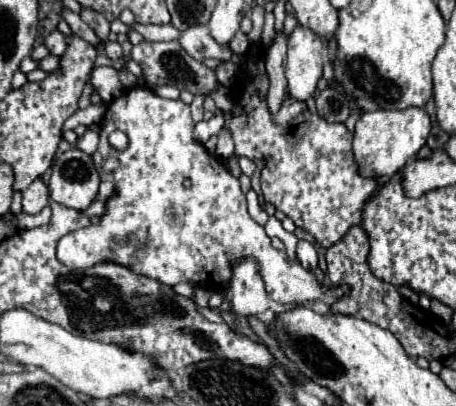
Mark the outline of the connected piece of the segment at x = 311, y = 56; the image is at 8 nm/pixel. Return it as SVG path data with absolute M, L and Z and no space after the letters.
M296 25L288 39L286 79L288 91L294 99L306 101L314 95L316 83L322 77L324 45L322 39L308 27Z

